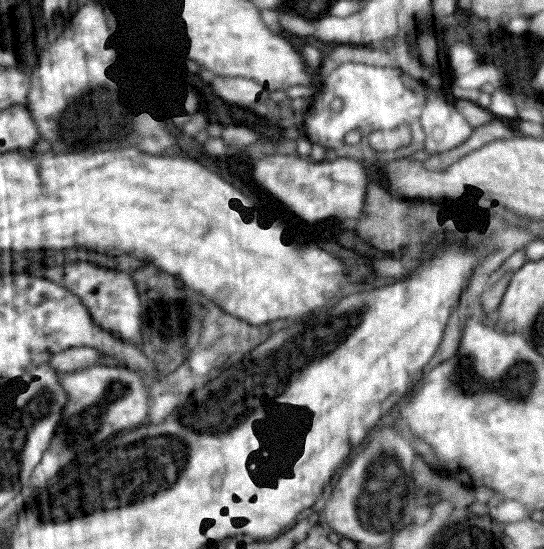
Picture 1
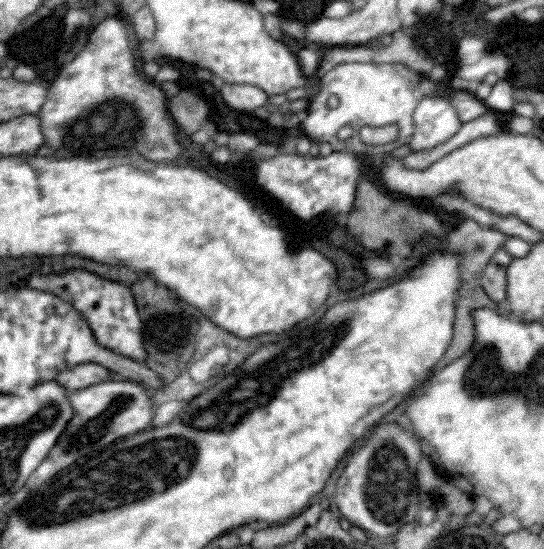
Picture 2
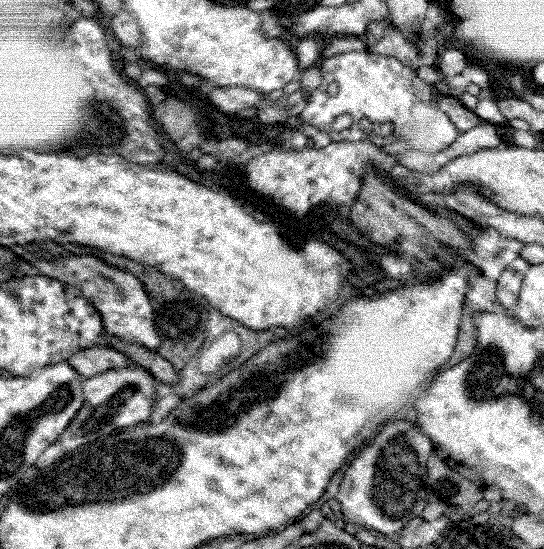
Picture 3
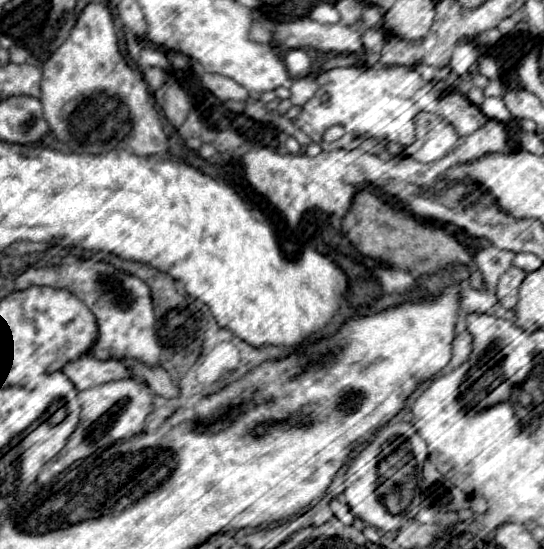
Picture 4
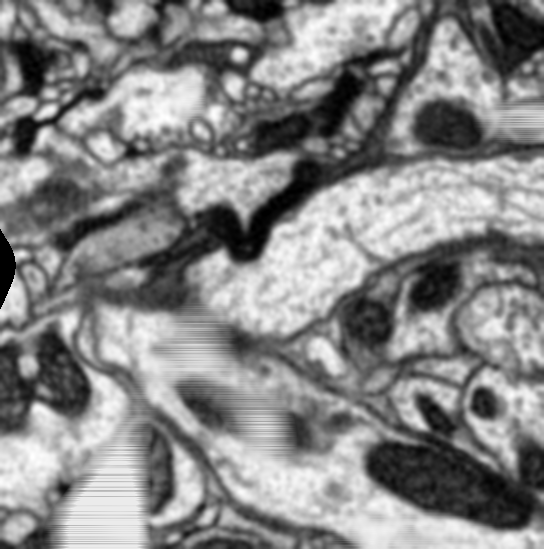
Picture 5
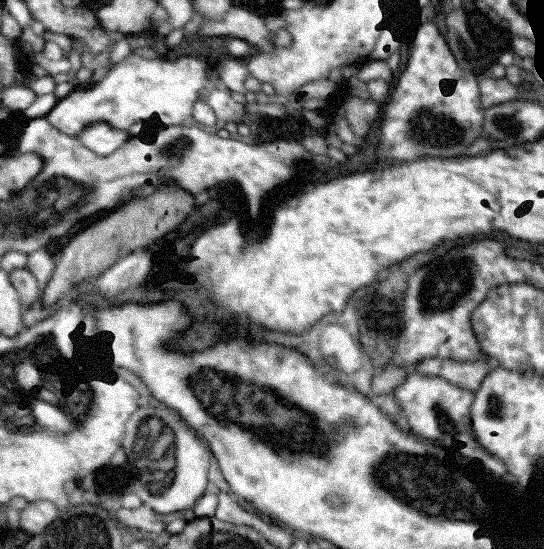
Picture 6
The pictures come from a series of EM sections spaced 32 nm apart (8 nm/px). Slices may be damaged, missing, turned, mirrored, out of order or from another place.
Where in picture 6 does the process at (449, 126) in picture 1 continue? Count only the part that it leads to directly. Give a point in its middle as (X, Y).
(101, 139)

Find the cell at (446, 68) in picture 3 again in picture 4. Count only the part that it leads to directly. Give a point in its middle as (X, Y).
(464, 56)

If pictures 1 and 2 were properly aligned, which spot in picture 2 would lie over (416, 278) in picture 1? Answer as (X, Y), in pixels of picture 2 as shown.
(407, 278)

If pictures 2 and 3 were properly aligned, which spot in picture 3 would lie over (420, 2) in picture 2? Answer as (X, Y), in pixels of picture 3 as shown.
(408, 1)

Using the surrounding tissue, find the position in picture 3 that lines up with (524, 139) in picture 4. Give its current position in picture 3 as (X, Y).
(519, 139)

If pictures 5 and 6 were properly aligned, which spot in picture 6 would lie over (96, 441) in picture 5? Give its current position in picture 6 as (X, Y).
(104, 435)

